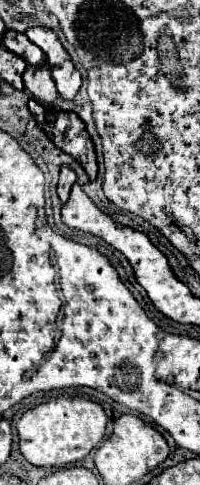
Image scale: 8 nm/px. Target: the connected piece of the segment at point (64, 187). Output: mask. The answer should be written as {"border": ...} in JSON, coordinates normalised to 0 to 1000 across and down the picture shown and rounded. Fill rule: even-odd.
{"border":[[[315,344],[315,348],[305,348],[305,365],[295,365],[295,381],[285,381],[285,402],[295,402],[305,419],[335,419],[345,394],[355,394],[355,386],[375,381],[375,373],[385,373],[375,353],[345,348],[345,344]]]}

